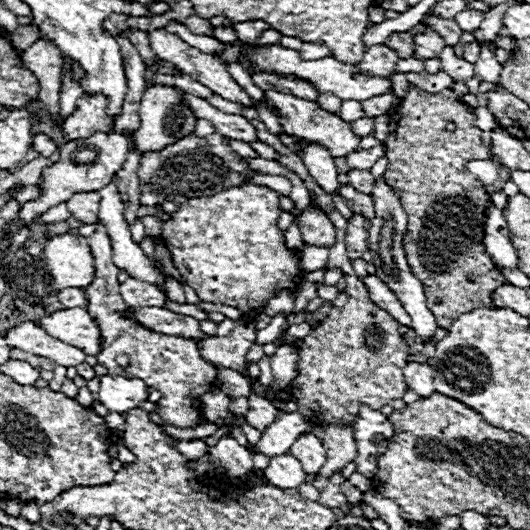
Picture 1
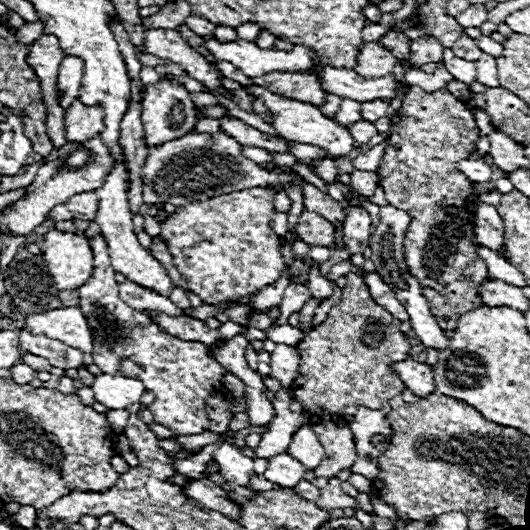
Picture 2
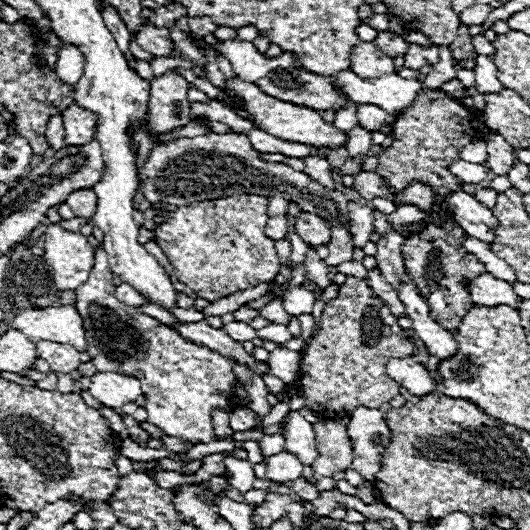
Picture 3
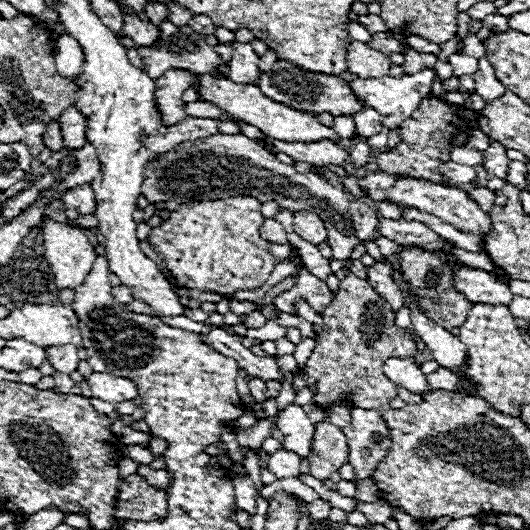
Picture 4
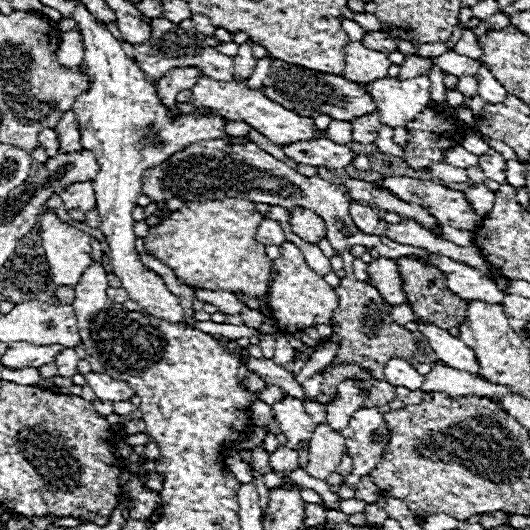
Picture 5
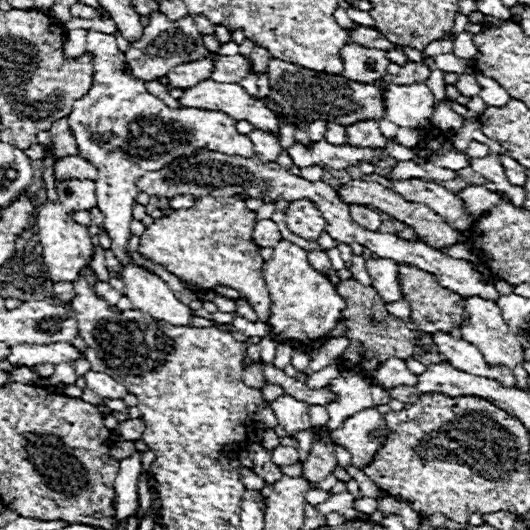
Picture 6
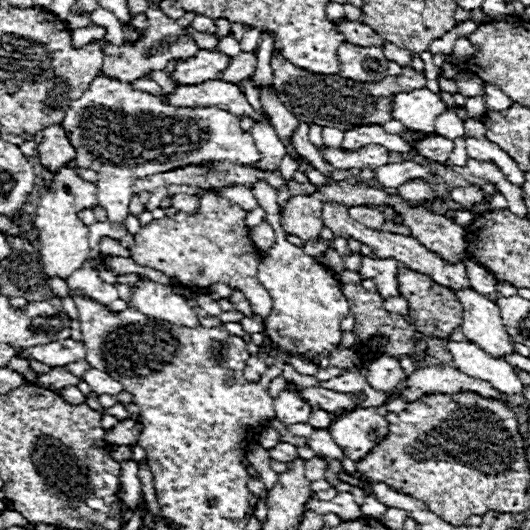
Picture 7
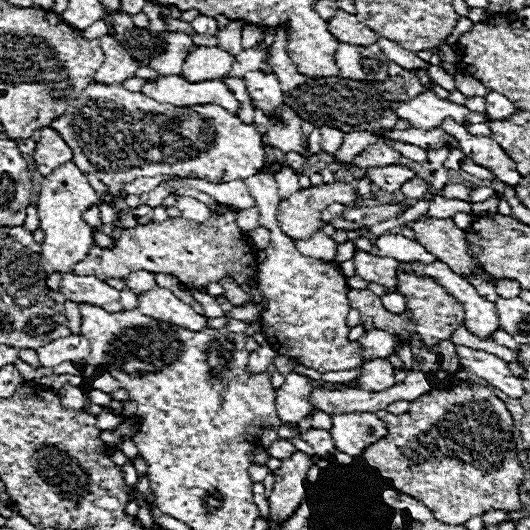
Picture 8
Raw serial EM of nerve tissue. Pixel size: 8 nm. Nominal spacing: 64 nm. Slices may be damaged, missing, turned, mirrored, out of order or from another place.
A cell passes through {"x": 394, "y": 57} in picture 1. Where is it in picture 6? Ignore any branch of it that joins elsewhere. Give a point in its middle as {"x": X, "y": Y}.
{"x": 360, "y": 64}

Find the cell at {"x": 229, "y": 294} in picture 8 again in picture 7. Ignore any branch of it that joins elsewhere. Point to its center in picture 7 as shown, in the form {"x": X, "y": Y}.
{"x": 240, "y": 304}

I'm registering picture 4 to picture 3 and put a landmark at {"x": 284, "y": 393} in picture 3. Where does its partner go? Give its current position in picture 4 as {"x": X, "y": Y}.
{"x": 284, "y": 393}

